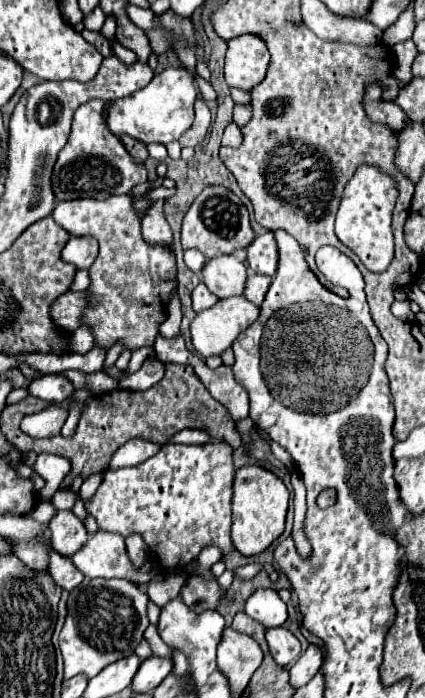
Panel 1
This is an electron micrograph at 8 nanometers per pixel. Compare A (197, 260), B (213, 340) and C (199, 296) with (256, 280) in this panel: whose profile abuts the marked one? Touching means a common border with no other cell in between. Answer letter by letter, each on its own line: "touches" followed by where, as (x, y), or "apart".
A: apart
B: touches (250, 301)
C: apart

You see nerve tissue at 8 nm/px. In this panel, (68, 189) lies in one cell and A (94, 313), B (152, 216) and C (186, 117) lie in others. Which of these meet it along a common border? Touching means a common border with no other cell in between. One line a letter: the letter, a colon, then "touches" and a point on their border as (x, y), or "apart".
A: touches (92, 197)
B: apart
C: touches (110, 130)

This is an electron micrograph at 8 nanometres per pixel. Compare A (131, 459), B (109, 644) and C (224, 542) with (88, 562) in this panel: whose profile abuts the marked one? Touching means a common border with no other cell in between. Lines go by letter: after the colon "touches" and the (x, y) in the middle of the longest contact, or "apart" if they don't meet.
A: apart
B: touches (114, 577)
C: touches (112, 531)

